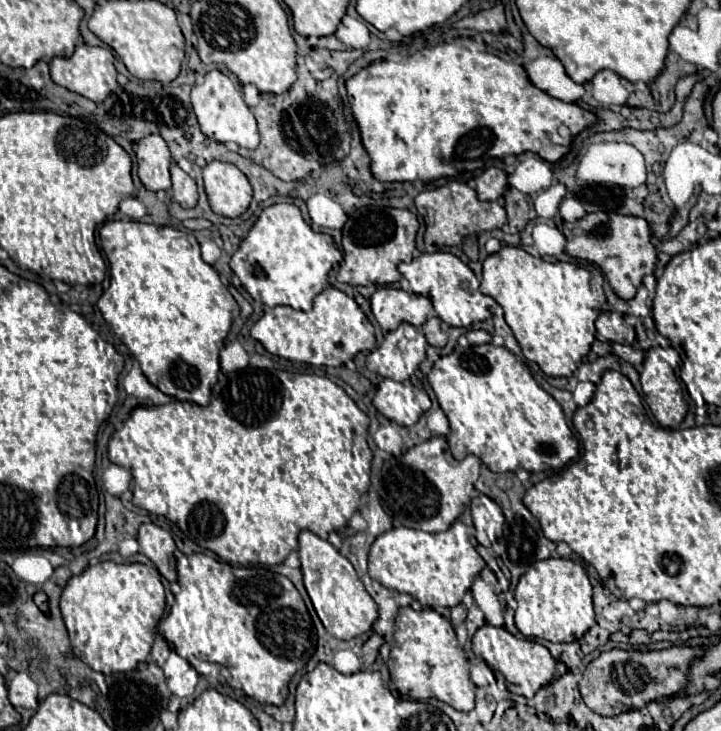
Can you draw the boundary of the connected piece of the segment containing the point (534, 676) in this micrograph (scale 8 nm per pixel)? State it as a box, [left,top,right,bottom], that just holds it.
[471,625,555,697]

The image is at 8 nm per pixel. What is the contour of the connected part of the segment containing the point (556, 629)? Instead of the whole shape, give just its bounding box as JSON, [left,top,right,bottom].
[515,559,595,643]

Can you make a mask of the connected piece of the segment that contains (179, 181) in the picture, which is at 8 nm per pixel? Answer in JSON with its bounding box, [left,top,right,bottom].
[171,165,197,207]

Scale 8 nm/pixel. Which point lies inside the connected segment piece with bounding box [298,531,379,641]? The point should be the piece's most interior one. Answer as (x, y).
(337, 594)

